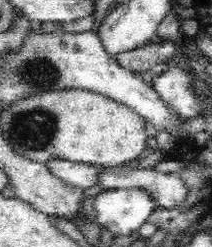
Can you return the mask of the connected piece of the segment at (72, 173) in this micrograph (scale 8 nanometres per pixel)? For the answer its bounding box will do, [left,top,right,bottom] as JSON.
[45,160,106,190]

